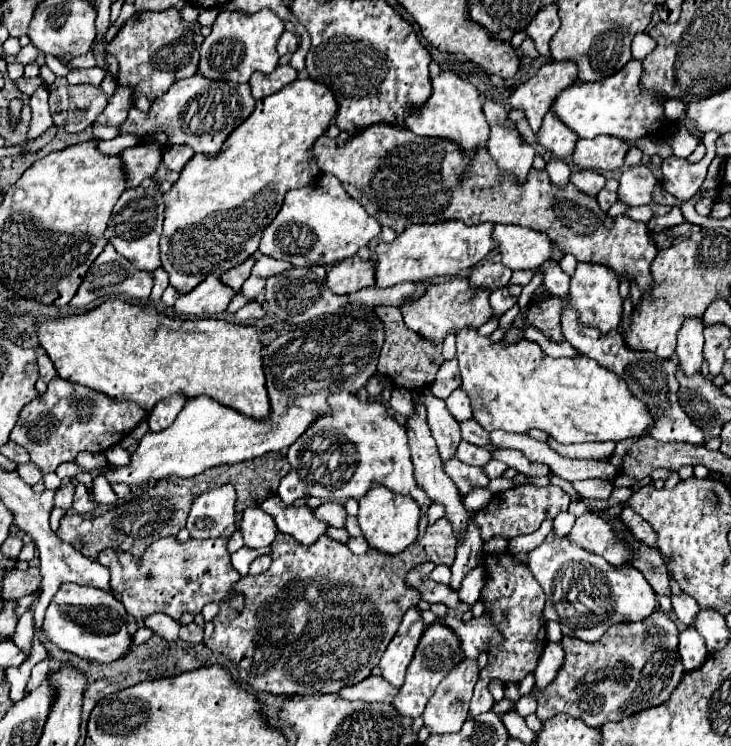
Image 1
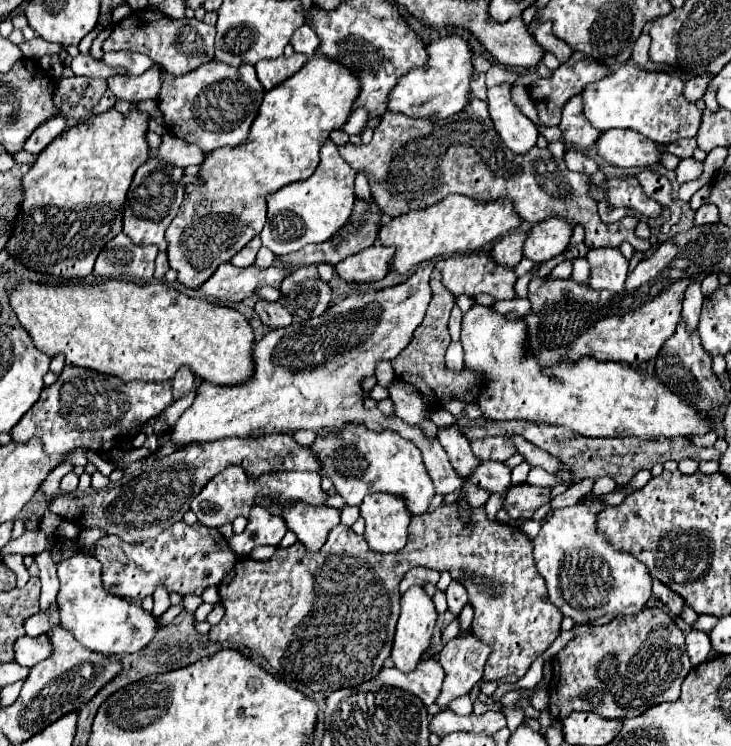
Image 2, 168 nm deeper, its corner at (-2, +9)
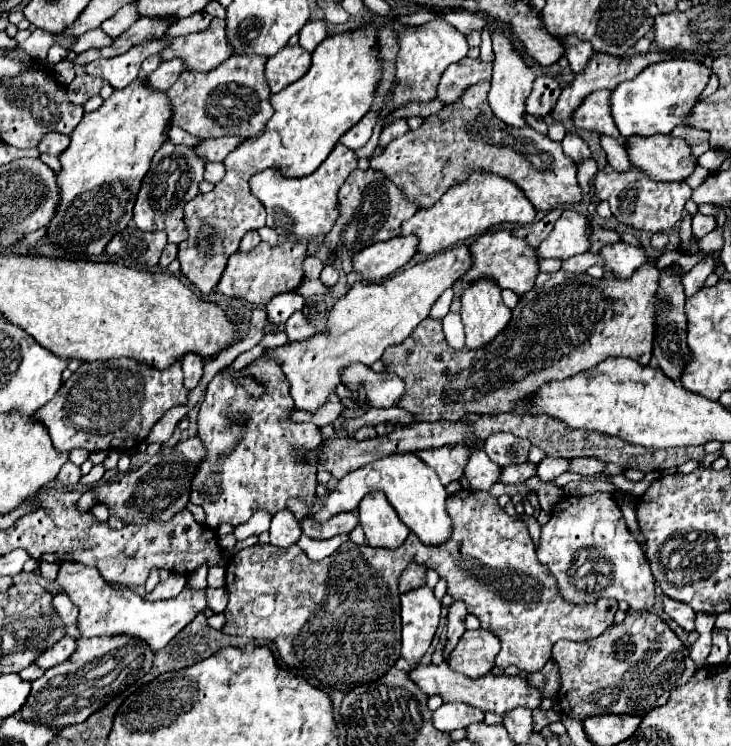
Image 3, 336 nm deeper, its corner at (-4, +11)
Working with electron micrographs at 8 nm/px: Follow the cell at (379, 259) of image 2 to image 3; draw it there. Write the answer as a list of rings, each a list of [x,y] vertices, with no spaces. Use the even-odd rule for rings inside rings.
[[[397,236],[387,242],[371,244],[353,256],[355,272],[369,282],[381,282],[403,268],[419,248],[417,236]]]

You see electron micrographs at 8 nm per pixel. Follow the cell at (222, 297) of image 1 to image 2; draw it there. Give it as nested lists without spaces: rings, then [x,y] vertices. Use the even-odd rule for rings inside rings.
[[[229,262],[221,264],[209,280],[203,282],[199,292],[209,298],[209,300],[219,300],[219,302],[241,302],[249,296],[253,296],[253,290],[259,286],[279,286],[281,278],[285,278],[289,270],[269,266],[265,270],[257,270],[255,266],[249,268],[235,268]]]

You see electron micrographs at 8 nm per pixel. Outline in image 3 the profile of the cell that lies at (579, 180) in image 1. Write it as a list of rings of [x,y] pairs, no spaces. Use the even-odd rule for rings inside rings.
[[[567,132],[561,144],[563,144],[565,154],[567,154],[567,156],[571,156],[575,162],[591,158],[591,150],[587,148],[587,144],[585,144],[585,142],[575,134],[575,132]]]

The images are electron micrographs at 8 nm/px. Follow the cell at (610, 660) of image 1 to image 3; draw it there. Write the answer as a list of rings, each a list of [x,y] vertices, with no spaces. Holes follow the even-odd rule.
[[[627,612],[623,624],[611,624],[601,636],[587,642],[559,640],[553,646],[553,660],[561,672],[561,688],[557,692],[557,702],[563,714],[585,720],[597,714],[635,714],[645,716],[649,710],[663,706],[669,694],[687,684],[695,674],[695,662],[689,658],[689,650],[675,636],[675,632],[653,612]]]

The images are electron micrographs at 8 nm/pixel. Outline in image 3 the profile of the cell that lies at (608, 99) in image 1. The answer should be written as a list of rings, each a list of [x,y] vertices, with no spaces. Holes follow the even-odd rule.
[[[665,60],[645,68],[635,80],[619,84],[613,90],[611,114],[623,138],[629,136],[653,136],[653,134],[671,134],[673,128],[681,126],[689,116],[695,98],[703,92],[711,78],[711,70],[693,60]]]

